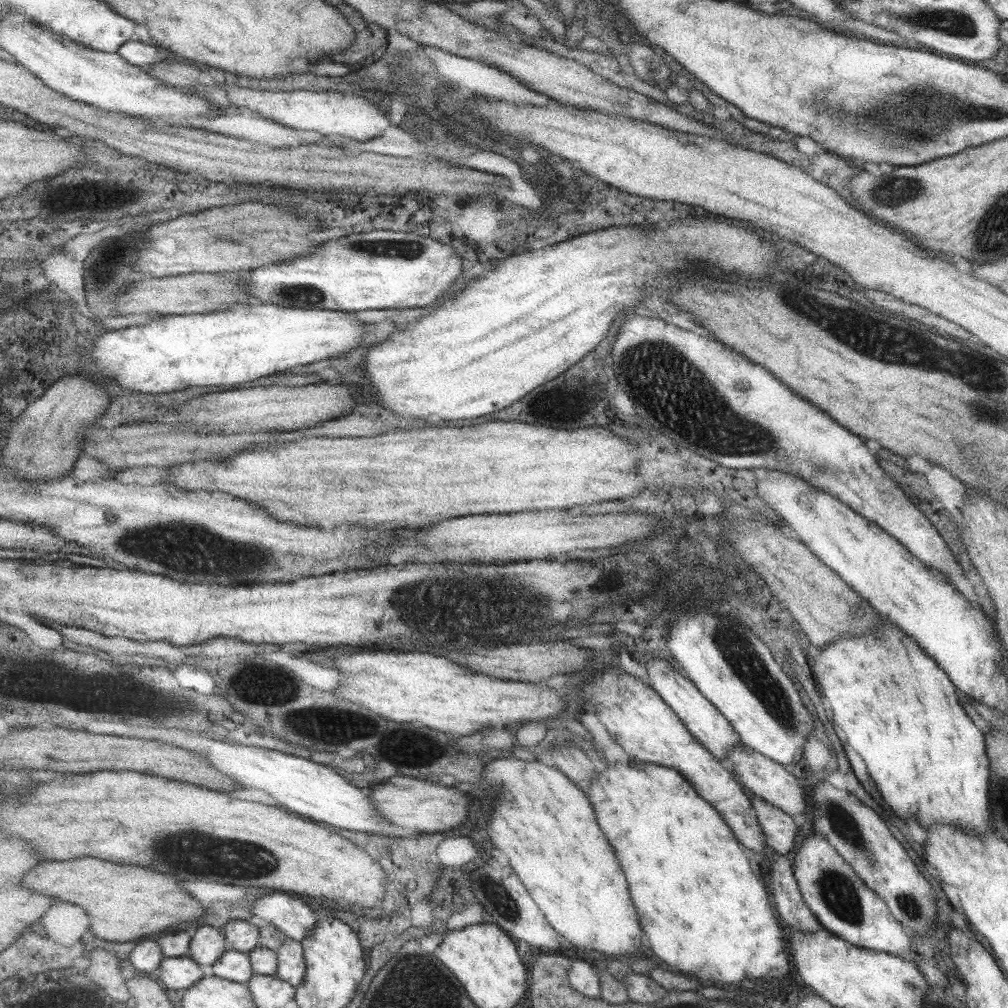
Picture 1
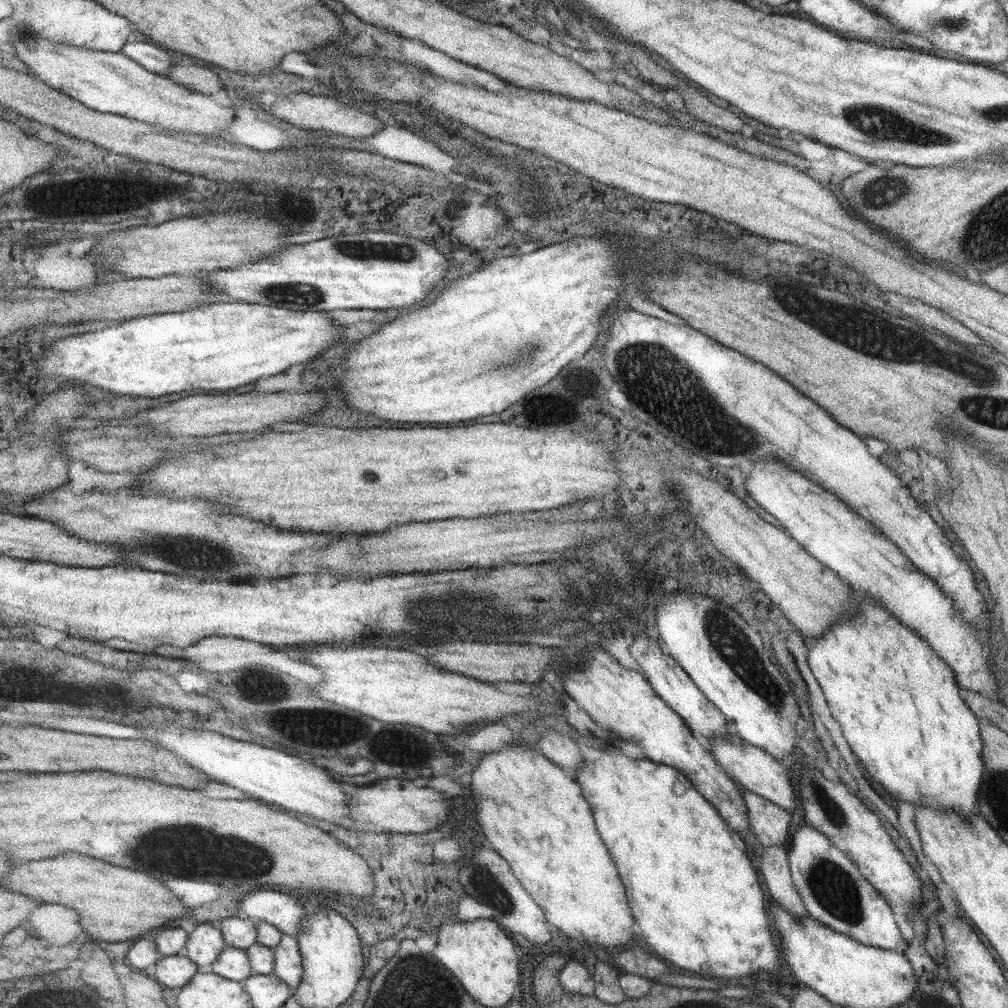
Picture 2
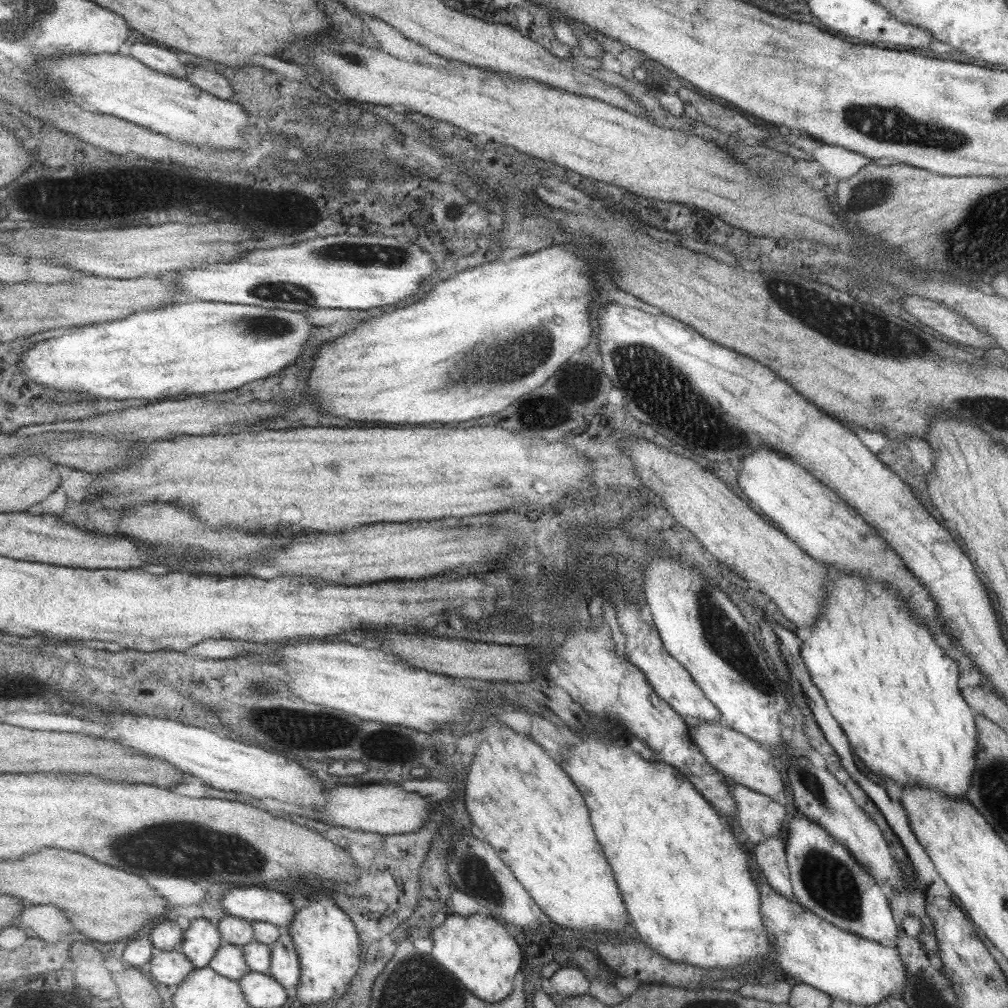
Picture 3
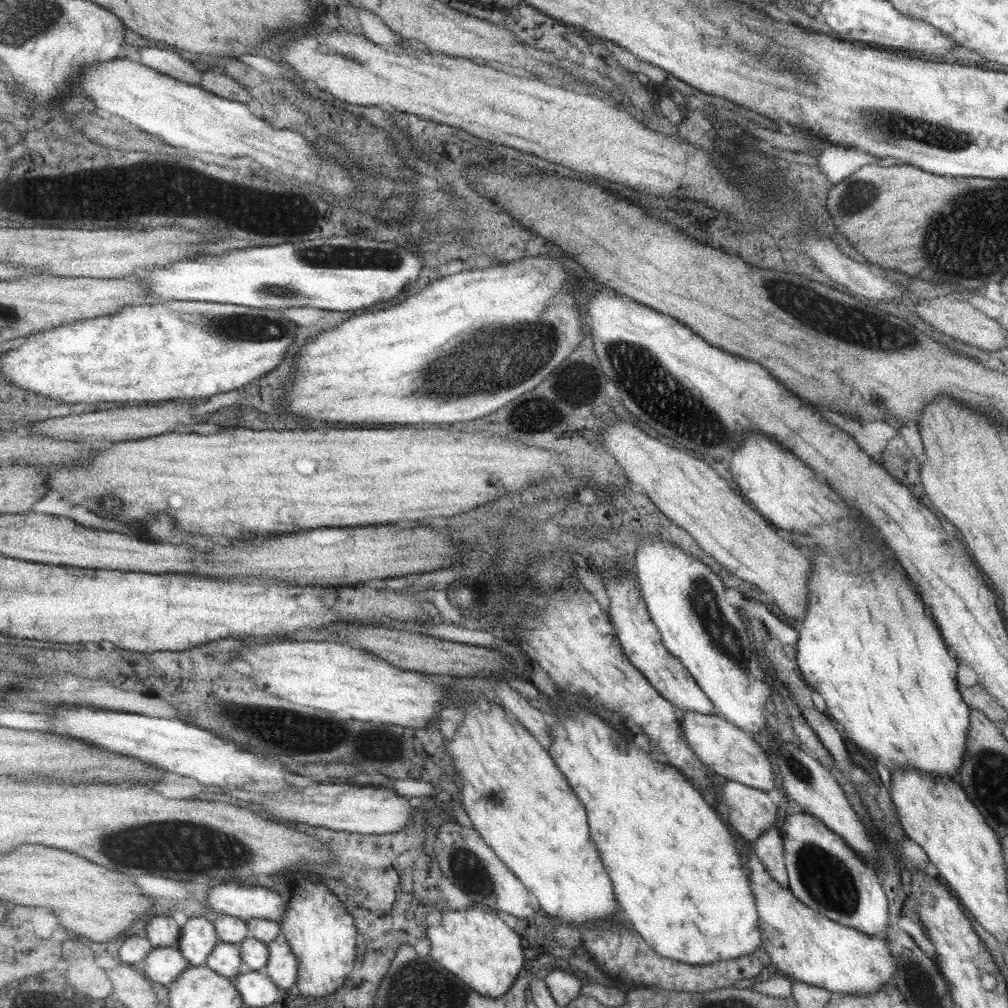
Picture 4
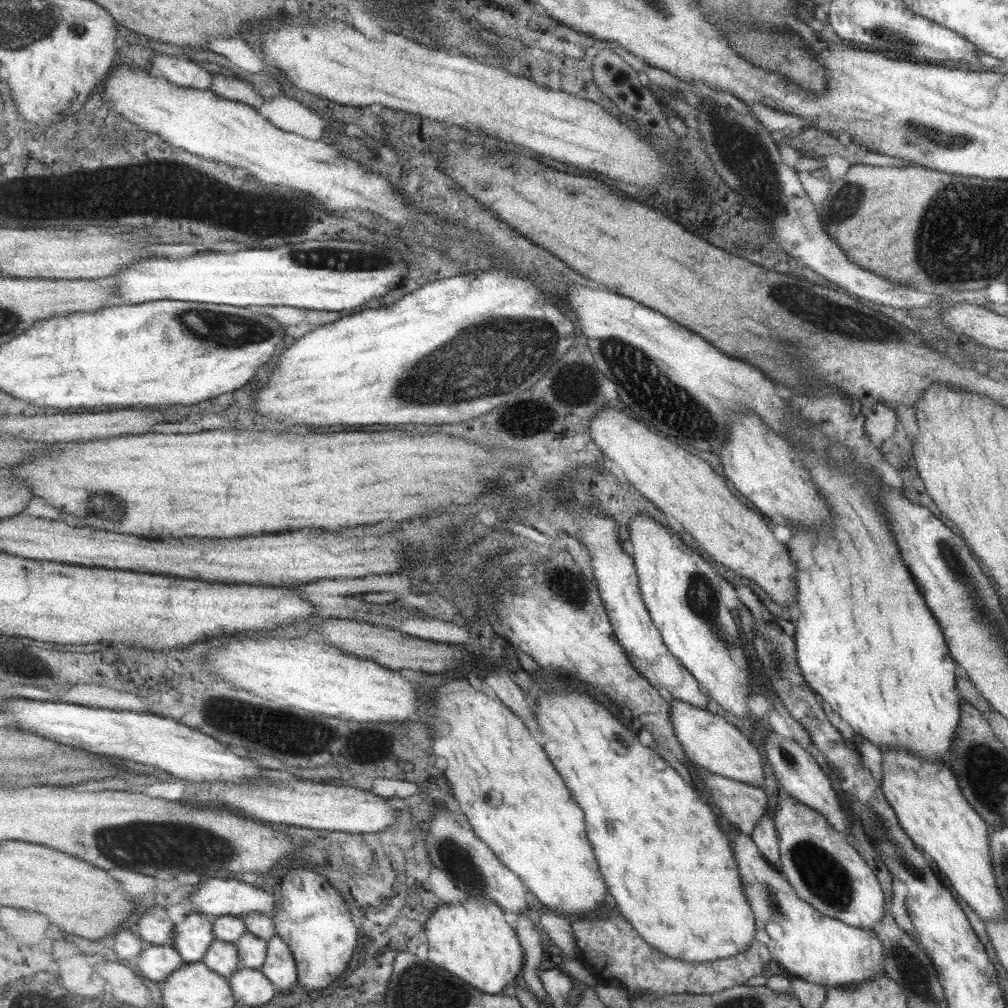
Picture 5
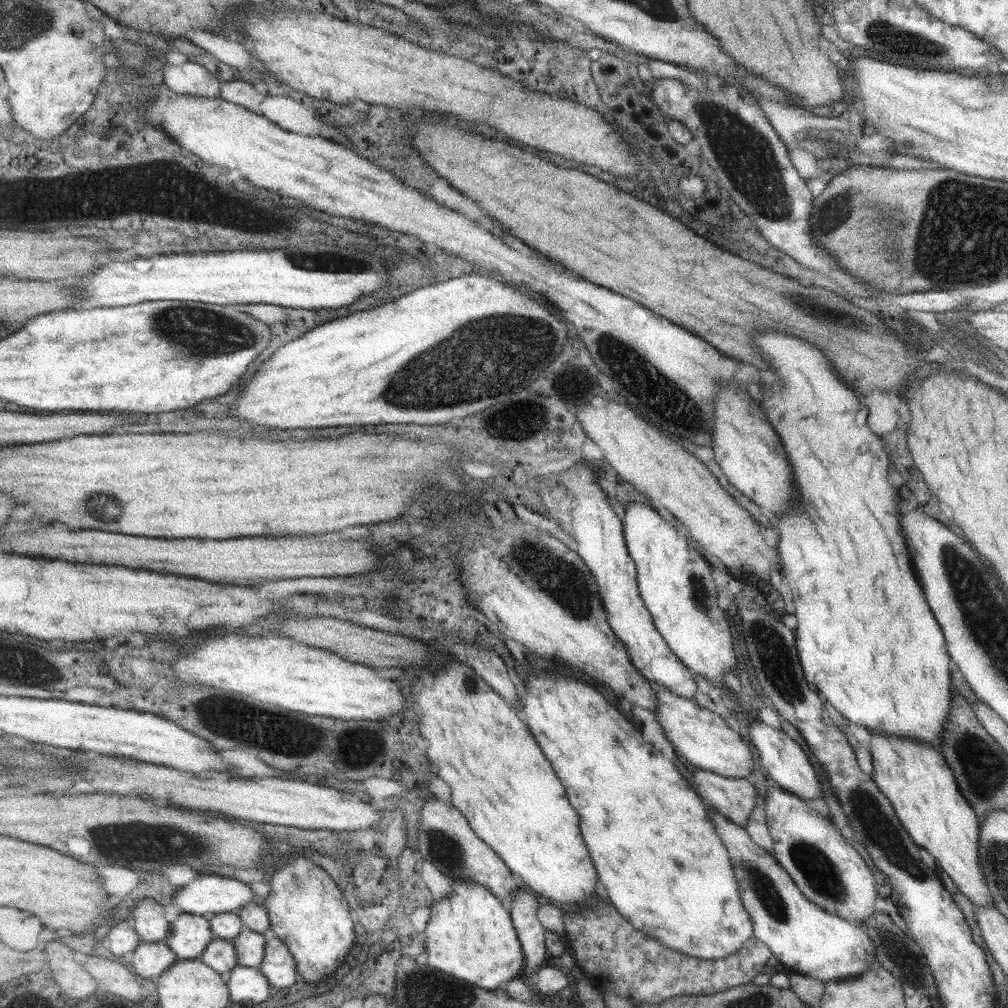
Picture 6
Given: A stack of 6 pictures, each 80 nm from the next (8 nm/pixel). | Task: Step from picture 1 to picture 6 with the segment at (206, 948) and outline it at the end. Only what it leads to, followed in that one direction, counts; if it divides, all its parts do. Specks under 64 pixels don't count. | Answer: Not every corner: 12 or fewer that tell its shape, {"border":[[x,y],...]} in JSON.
{"border":[[183,912],[164,942],[181,960],[201,958],[215,938],[209,916]]}

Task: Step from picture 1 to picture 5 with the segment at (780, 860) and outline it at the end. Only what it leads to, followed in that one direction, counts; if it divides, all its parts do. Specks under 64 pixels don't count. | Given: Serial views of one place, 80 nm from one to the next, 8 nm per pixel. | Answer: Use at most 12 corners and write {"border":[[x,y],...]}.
{"border":[[767,815],[750,839],[762,857],[781,872],[778,834]]}

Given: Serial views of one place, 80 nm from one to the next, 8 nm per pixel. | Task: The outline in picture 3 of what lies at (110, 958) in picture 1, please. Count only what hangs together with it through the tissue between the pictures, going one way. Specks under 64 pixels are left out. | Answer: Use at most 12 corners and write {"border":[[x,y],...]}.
{"border":[[75,942],[77,980],[95,996],[119,998],[105,956],[91,944]]}

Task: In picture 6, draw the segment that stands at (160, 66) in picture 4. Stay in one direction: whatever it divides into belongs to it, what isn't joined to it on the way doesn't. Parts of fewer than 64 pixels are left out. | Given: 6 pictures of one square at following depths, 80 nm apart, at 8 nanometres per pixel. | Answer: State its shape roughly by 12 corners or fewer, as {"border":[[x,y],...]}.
{"border":[[190,60],[165,64],[163,82],[179,95],[219,96],[222,80]]}

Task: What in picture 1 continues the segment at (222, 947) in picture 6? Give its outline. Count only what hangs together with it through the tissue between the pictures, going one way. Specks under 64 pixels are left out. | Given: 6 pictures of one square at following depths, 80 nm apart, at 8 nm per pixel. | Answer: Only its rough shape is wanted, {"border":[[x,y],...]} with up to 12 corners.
{"border":[[228,950],[213,974],[248,983],[255,975],[251,957]]}

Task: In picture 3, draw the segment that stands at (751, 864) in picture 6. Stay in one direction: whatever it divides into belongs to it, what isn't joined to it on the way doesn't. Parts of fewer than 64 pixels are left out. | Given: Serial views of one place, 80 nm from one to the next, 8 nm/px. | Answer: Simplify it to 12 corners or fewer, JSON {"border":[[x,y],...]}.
{"border":[[762,874],[771,951],[798,983],[857,1007],[902,997],[895,946],[779,896]]}

